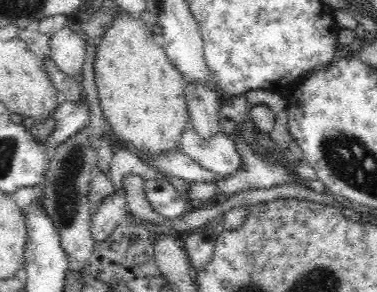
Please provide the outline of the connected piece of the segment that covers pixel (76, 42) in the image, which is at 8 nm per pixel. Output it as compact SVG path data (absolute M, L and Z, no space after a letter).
M74 18L62 30L51 36L50 58L65 75L80 78L87 50L86 36L79 30Z

